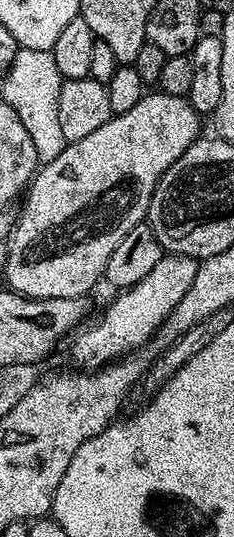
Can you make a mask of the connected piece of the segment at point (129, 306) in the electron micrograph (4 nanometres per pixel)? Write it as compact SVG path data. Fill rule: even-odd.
M163 254L144 281L115 294L118 296L103 309L102 319L95 323L87 322L73 336L75 339L70 347L70 355L78 362L75 364L86 369L97 369L131 354L135 349L145 348L162 328L162 322L169 317L172 309L176 309L180 297L188 293L192 280L196 278L198 264L199 260L187 255Z

